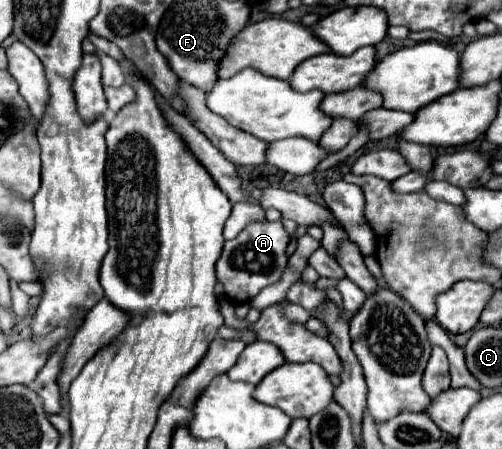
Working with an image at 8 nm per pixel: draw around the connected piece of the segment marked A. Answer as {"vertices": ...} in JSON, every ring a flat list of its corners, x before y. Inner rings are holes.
{"vertices":[[254,221,232,241,224,243,224,251,216,263,216,277,224,285,224,293,232,303,250,303,264,287,274,285,282,279,288,267,286,247,290,243,290,233,284,229,282,221]]}

